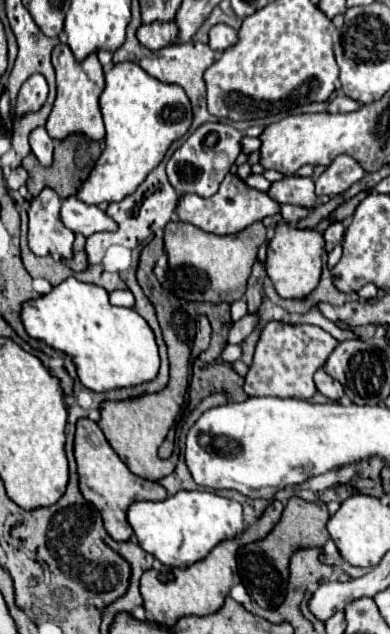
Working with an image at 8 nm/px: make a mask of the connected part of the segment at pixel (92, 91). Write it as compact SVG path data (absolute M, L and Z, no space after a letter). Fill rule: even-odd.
M57 45L53 49L53 67L57 71L57 99L45 125L47 133L57 141L63 141L71 133L83 133L101 143L105 137L105 127L99 109L99 93L103 93L105 77L97 55L91 55L77 65L75 57L71 57L71 49L67 49L67 45Z

